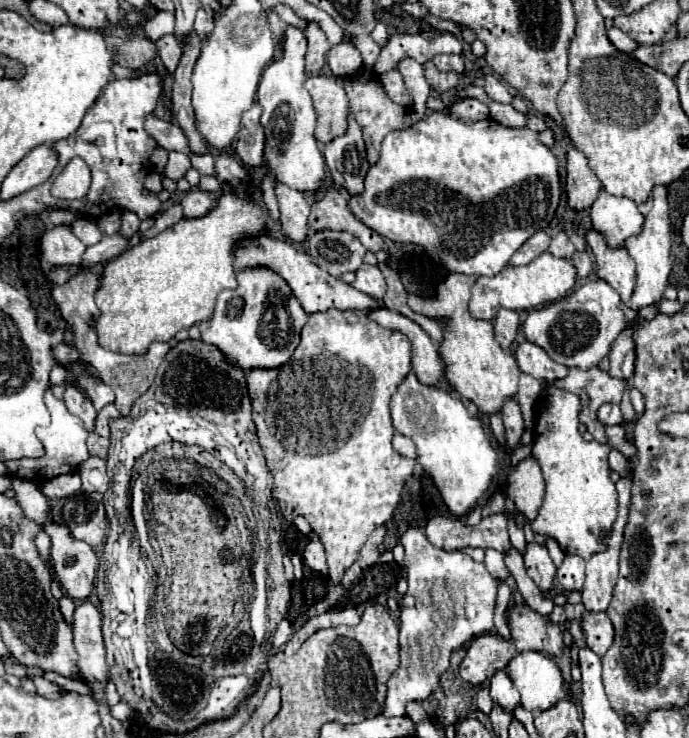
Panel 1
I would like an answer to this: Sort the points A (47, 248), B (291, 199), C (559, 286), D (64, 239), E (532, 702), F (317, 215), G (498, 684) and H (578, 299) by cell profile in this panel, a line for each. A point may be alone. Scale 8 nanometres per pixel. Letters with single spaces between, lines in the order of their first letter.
A D
B
C
E
F
G
H

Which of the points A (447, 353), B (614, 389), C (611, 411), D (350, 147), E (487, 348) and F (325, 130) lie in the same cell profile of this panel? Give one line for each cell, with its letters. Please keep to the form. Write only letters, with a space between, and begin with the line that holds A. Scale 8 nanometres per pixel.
A E
B
C
D
F

